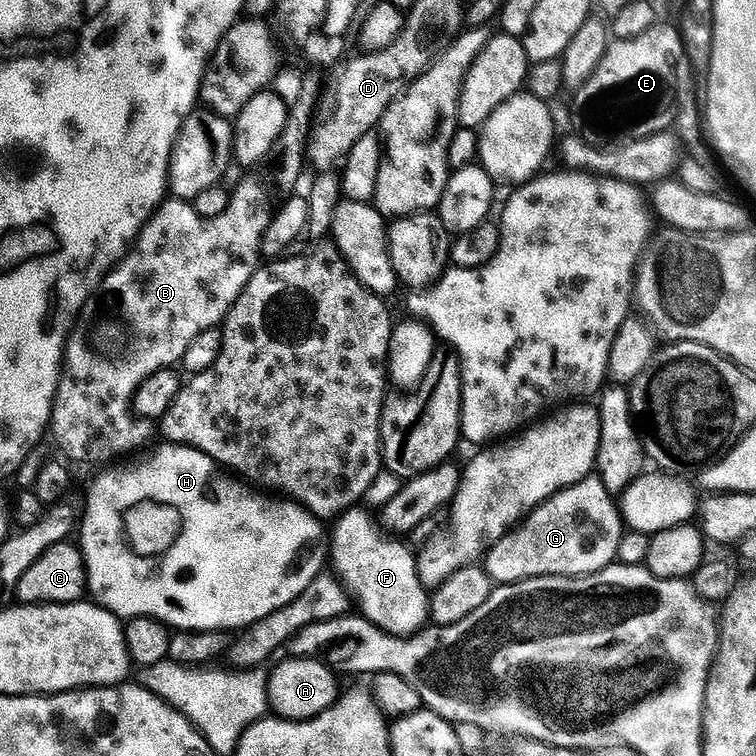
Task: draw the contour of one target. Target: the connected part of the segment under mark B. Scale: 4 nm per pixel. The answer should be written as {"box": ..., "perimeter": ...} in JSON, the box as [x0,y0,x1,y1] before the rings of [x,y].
{"box":[50,180,270,464],"perimeter":[[[244,180],[232,192],[232,201],[226,210],[226,214],[222,214],[213,220],[203,220],[195,210],[191,203],[186,200],[178,200],[175,198],[165,199],[164,203],[152,213],[152,217],[148,219],[148,223],[140,229],[140,235],[136,237],[131,245],[130,251],[125,255],[124,259],[100,281],[99,288],[88,298],[87,304],[80,309],[78,319],[66,341],[64,350],[64,362],[62,365],[62,375],[60,385],[56,391],[56,399],[52,406],[52,422],[50,425],[51,435],[56,435],[56,440],[60,443],[60,448],[69,456],[69,461],[77,460],[80,464],[104,464],[116,462],[119,456],[124,456],[127,452],[136,452],[148,439],[152,436],[153,425],[149,421],[141,420],[130,415],[130,405],[132,398],[137,390],[142,386],[142,382],[146,382],[146,378],[150,378],[155,372],[163,372],[171,369],[173,366],[179,365],[183,361],[186,350],[190,350],[190,342],[194,342],[194,338],[198,338],[198,334],[202,334],[211,328],[220,328],[224,319],[228,317],[229,310],[234,306],[234,302],[242,294],[242,290],[250,282],[250,278],[255,274],[258,267],[256,256],[260,252],[260,244],[264,241],[264,232],[268,228],[270,212],[263,208],[262,203],[266,200],[265,194],[261,188],[252,180]]]}

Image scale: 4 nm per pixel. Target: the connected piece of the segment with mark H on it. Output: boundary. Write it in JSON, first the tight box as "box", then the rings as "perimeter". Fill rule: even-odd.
{"box":[78,442,326,632],"perimeter":[[[167,442],[161,443],[161,448],[157,452],[149,454],[145,460],[140,460],[137,464],[132,464],[129,468],[116,468],[120,466],[109,467],[96,482],[96,485],[92,488],[92,493],[88,496],[88,509],[82,512],[82,523],[78,528],[78,536],[80,534],[80,540],[78,539],[78,547],[84,554],[84,565],[88,567],[88,592],[91,599],[100,607],[105,608],[108,612],[111,612],[113,616],[117,618],[123,618],[125,621],[136,620],[140,616],[149,616],[152,620],[160,620],[163,624],[167,624],[169,629],[183,630],[185,632],[205,632],[206,630],[243,630],[248,627],[249,624],[258,622],[262,618],[266,618],[270,614],[274,614],[274,610],[278,610],[282,606],[286,606],[290,602],[294,602],[294,598],[298,598],[298,594],[302,594],[302,590],[306,590],[306,586],[310,586],[310,582],[314,582],[316,576],[321,575],[323,564],[326,564],[326,528],[324,528],[319,519],[313,516],[307,508],[287,499],[287,498],[275,498],[271,500],[271,495],[261,494],[255,487],[249,486],[247,483],[241,482],[235,475],[229,474],[225,469],[221,468],[215,460],[211,460],[206,454],[202,454],[198,450],[193,448],[187,448],[185,444],[169,444]]]}

